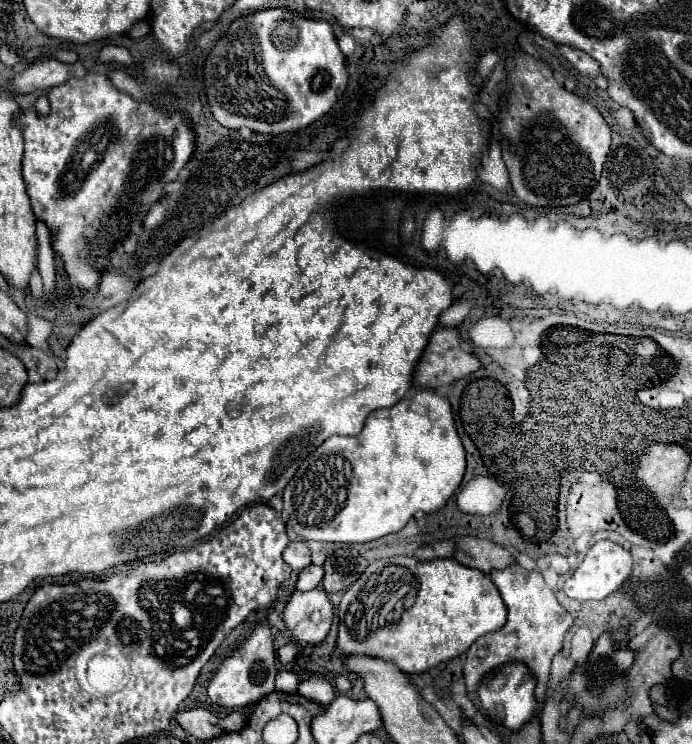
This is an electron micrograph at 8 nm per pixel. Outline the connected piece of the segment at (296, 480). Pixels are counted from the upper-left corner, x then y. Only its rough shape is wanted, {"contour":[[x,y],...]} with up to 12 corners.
{"contour":[[417,390],[331,436],[283,492],[303,540],[371,542],[465,474],[451,404]]}

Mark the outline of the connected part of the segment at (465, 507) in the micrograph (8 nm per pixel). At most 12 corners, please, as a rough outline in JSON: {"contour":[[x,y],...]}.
{"contour":[[475,476],[457,496],[467,514],[493,514],[505,488]]}

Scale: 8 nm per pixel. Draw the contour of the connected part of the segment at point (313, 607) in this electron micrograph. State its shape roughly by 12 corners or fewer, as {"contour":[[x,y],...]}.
{"contour":[[323,588],[293,592],[283,622],[299,644],[305,648],[325,640],[333,606]]}

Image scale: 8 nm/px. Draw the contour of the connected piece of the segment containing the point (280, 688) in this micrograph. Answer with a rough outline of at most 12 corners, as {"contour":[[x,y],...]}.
{"contour":[[281,670],[275,680],[277,692],[297,692],[299,676]]}

